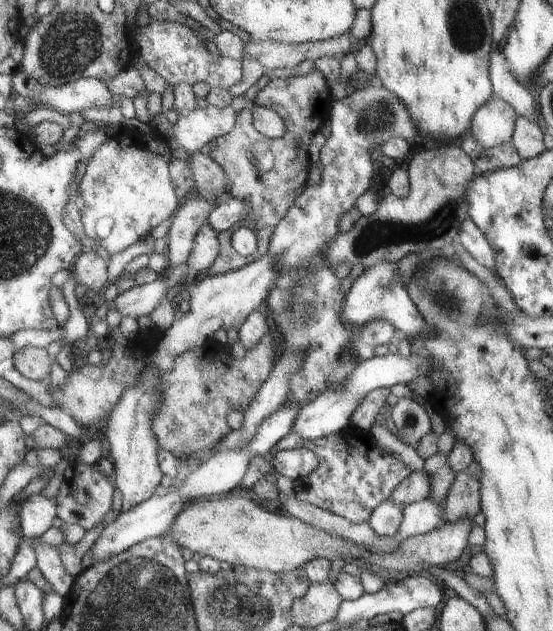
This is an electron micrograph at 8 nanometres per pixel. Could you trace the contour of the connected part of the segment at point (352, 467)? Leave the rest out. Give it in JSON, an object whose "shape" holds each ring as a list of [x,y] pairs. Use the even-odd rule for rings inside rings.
{"shape":[[[351,426],[317,439],[304,439],[304,435],[292,432],[272,449],[271,454],[275,456],[284,450],[304,447],[318,457],[318,465],[301,482],[295,483],[293,488],[297,499],[354,525],[367,522],[372,511],[380,503],[386,502],[396,487],[411,474],[408,465],[378,446],[369,431],[360,431]]]}

